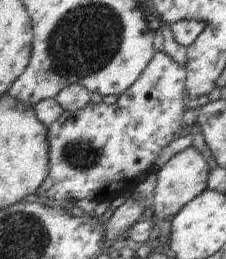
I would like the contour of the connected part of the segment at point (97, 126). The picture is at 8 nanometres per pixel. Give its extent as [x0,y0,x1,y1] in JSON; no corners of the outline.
[39,51,187,206]

